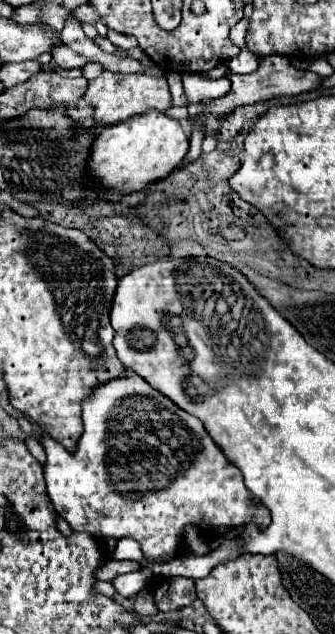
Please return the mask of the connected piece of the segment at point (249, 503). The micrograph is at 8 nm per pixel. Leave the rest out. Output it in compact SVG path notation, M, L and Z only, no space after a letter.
M131 374L97 386L83 402L83 426L85 432L79 438L75 454L69 454L53 438L41 436L47 452L47 494L57 514L61 518L67 516L65 520L73 532L89 532L97 538L111 536L117 540L131 536L141 544L145 556L157 560L179 552L181 540L185 538L185 524L217 522L217 526L241 526L257 522L263 528L271 524L269 510L253 500L243 484L241 470L225 458L203 424L167 400L167 396L153 390L141 376Z

